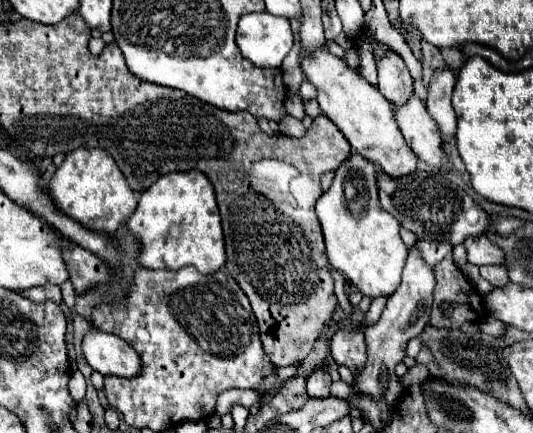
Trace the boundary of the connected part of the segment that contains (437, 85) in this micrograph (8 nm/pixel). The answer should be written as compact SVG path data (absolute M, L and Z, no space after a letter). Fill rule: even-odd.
M441 69L433 75L429 85L429 97L427 97L427 111L437 123L443 141L449 141L455 137L457 131L457 119L451 105L451 93L455 85L455 73L451 69Z

